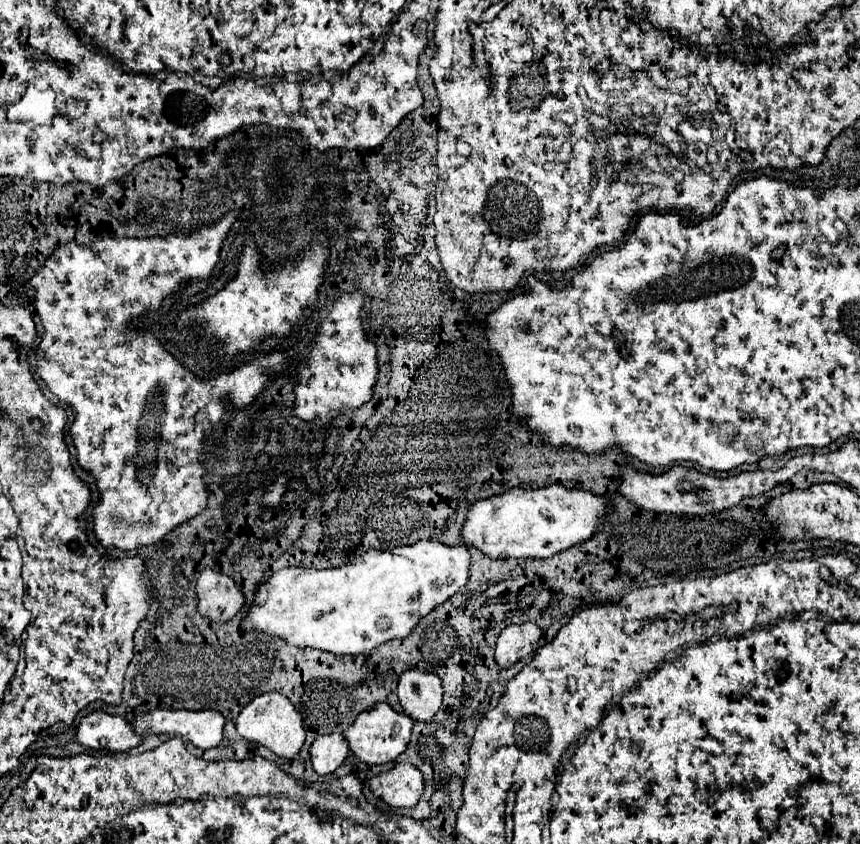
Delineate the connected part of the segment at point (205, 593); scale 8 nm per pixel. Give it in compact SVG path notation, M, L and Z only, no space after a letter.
M211 568L201 572L195 590L199 598L199 612L215 622L231 620L245 602L241 588L229 576L211 572Z

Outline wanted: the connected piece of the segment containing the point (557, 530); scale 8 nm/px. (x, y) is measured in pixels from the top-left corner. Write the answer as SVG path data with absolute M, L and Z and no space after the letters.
M545 486L545 488L511 488L503 494L477 500L467 512L465 524L461 528L461 538L467 548L475 548L485 556L497 558L551 558L595 534L599 530L601 518L607 512L607 500L585 490L569 490L565 486Z

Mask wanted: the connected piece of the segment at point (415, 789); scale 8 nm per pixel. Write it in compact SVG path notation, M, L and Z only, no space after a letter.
M399 762L395 768L369 780L371 792L389 806L397 808L415 806L423 794L423 786L423 774L409 762Z

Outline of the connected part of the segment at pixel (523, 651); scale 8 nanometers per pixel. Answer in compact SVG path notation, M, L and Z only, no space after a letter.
M525 622L521 626L507 626L497 640L495 660L501 668L511 668L513 664L529 658L539 650L541 628L533 622Z

